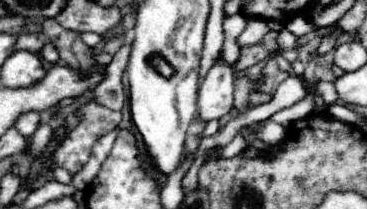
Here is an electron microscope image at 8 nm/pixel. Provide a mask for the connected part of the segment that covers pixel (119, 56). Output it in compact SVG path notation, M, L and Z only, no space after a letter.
M124 43L114 55L112 61L106 65L106 77L94 89L94 99L114 111L120 111L124 105L124 89L122 89L122 73L128 65L130 43Z

